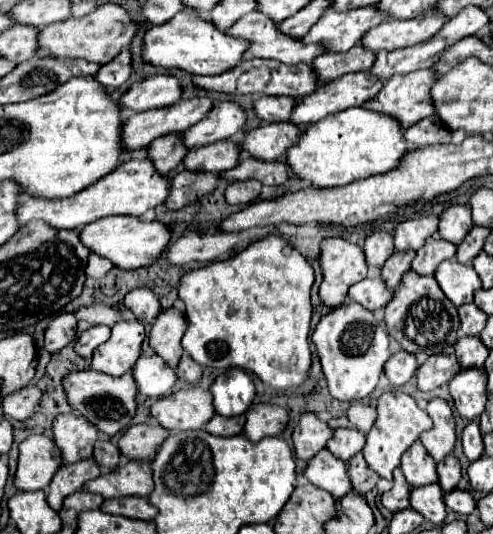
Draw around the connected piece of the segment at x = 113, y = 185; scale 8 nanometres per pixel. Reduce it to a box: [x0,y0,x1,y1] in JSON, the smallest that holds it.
[16,158,170,230]

